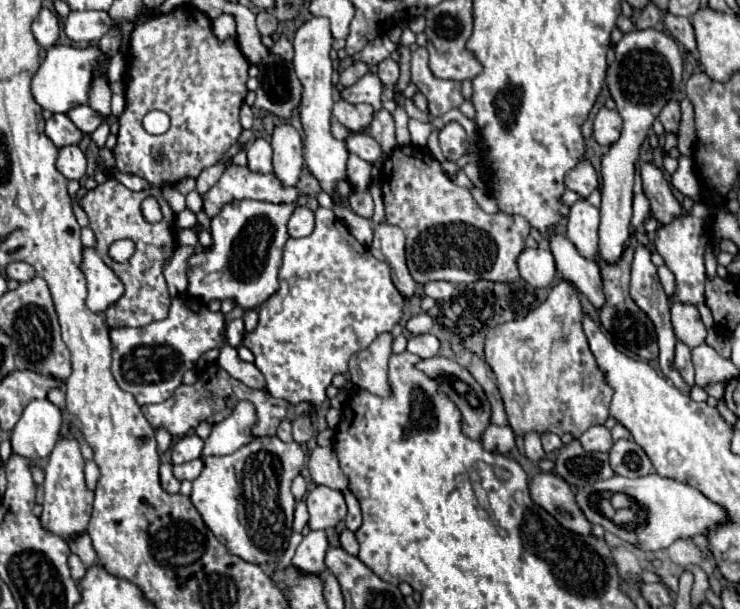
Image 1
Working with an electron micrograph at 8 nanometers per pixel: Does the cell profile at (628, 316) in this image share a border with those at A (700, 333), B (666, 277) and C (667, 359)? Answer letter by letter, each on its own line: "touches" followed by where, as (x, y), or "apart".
A: apart
B: apart
C: touches (639, 306)

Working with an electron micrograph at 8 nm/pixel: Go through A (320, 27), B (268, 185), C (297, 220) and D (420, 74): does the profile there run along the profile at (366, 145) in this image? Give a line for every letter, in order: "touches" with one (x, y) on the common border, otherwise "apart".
A: touches (345, 146)
B: apart
C: apart
D: apart

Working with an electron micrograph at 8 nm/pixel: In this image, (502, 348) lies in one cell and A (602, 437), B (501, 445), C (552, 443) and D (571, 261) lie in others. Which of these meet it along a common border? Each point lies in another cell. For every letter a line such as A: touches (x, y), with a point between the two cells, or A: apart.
A: touches (589, 427)
B: touches (512, 430)
C: touches (551, 431)
D: touches (569, 281)

